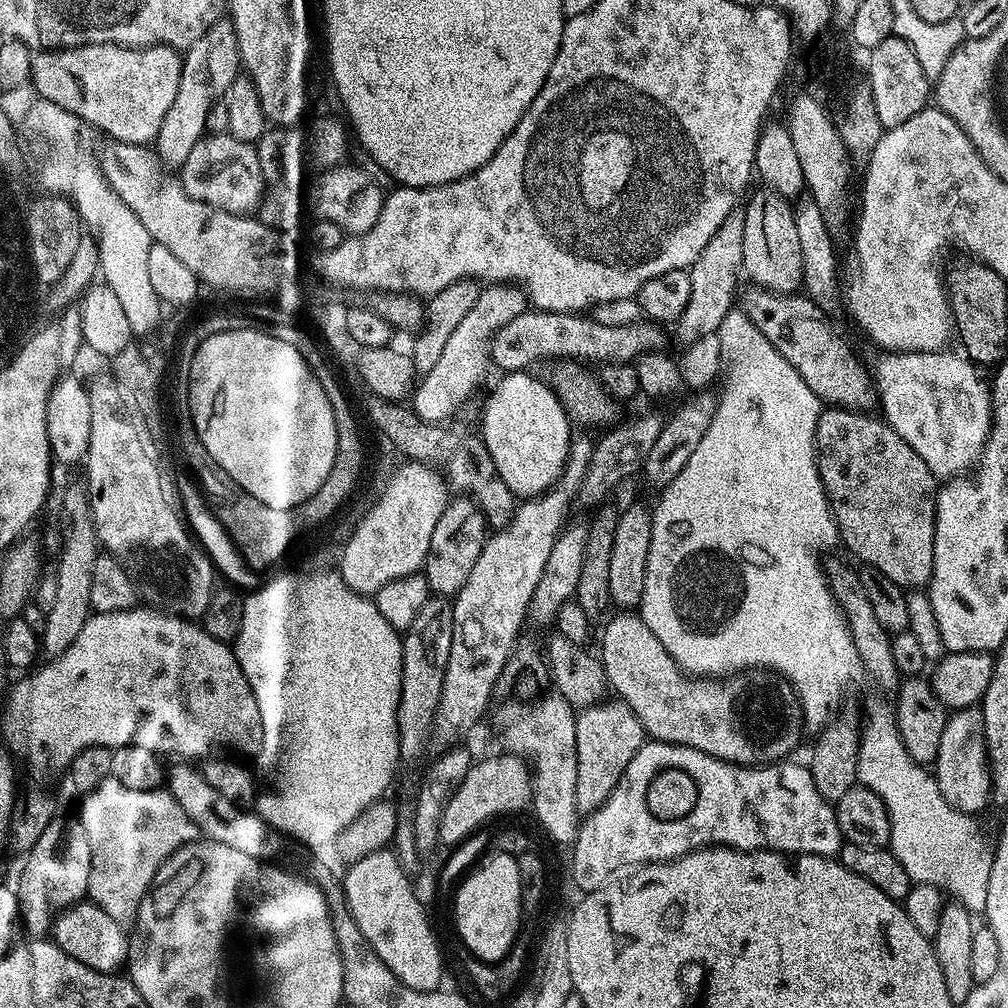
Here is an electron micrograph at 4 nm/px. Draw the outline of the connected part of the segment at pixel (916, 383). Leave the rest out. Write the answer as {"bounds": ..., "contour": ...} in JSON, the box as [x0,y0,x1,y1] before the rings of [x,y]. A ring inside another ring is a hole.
{"bounds":[874,351,992,478],"contour":[[[885,351],[881,355],[884,357],[876,364],[876,372],[874,368],[874,388],[878,393],[878,404],[880,400],[884,407],[883,419],[918,454],[918,458],[930,466],[932,475],[937,478],[963,477],[979,461],[992,429],[992,390],[989,381],[980,377],[981,369],[967,355],[952,351]]]}

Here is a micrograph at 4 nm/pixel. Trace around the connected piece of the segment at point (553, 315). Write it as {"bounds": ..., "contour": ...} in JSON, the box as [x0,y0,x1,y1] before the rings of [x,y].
{"bounds":[491,310,665,373],"contour":[[[527,310],[518,314],[516,318],[510,318],[509,322],[502,326],[493,335],[491,340],[491,363],[504,368],[505,373],[518,372],[527,369],[528,364],[540,360],[546,356],[586,356],[599,362],[632,362],[641,354],[649,350],[660,350],[665,346],[664,336],[659,332],[657,325],[652,322],[637,322],[622,326],[602,326],[594,318],[588,320],[584,314],[575,312],[541,312],[539,310]]]}

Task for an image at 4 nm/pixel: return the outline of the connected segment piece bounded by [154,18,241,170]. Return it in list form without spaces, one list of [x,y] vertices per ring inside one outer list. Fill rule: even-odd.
[[[221,18],[216,20],[214,26],[210,26],[202,37],[198,38],[194,45],[188,48],[183,55],[180,69],[180,80],[178,93],[174,98],[174,103],[170,106],[169,113],[162,120],[162,129],[159,130],[154,141],[154,149],[164,167],[168,170],[180,170],[190,156],[197,142],[205,135],[206,114],[220,99],[223,99],[228,92],[229,86],[233,84],[240,74],[240,51],[237,48],[237,36],[231,19]]]

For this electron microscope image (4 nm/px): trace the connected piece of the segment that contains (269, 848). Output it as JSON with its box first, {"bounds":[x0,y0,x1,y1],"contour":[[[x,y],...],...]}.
{"bounds":[166,762,286,862],"contour":[[[176,762],[167,769],[166,788],[172,796],[186,810],[186,818],[194,822],[197,833],[201,837],[222,842],[222,846],[231,846],[233,850],[242,850],[242,854],[250,854],[250,858],[258,858],[265,862],[275,861],[276,852],[280,852],[286,843],[285,837],[271,828],[263,819],[253,811],[240,812],[241,805],[230,798],[222,798],[206,778],[202,778],[199,767],[193,766],[188,762]]]}

